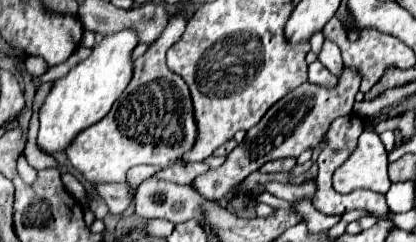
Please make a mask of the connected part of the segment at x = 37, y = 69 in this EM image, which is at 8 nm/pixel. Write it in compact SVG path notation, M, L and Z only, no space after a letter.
M30 55L30 57L24 61L24 67L34 77L40 77L40 75L45 73L49 68L42 57L34 57L34 55Z

